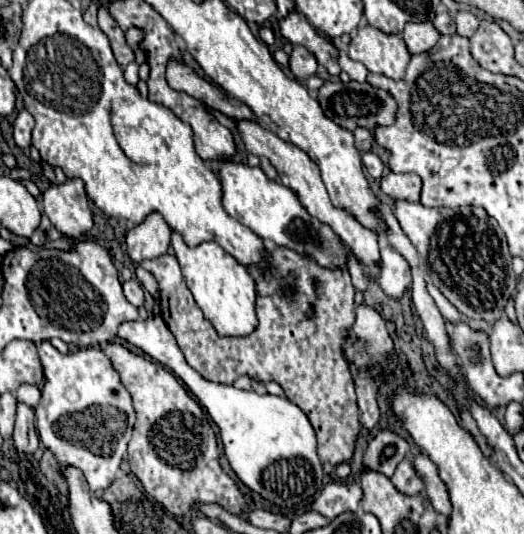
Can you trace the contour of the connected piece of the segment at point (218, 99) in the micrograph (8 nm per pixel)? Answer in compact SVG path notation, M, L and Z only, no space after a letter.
M169 59L167 83L175 91L185 91L187 95L201 99L203 103L207 103L209 107L221 111L223 115L227 115L231 119L251 119L251 121L255 119L253 111L245 103L239 103L237 99L233 99L225 91L221 91L217 85L199 77L189 65L185 65L179 59Z

